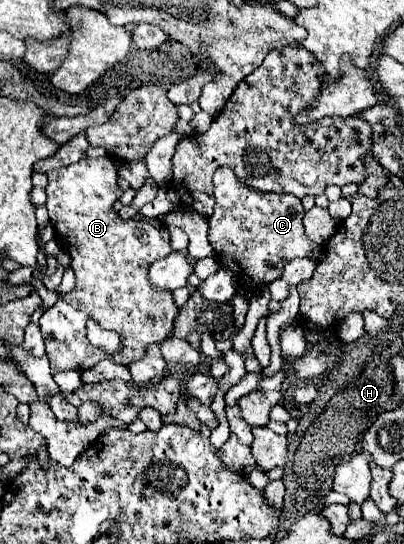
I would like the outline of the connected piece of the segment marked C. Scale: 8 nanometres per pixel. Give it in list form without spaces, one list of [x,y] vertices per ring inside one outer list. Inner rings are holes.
[[[219,167],[213,175],[215,211],[209,217],[209,243],[219,261],[229,267],[239,287],[255,293],[261,285],[281,277],[287,261],[311,255],[319,245],[305,235],[301,199],[289,193],[263,193],[247,187],[231,167]]]

